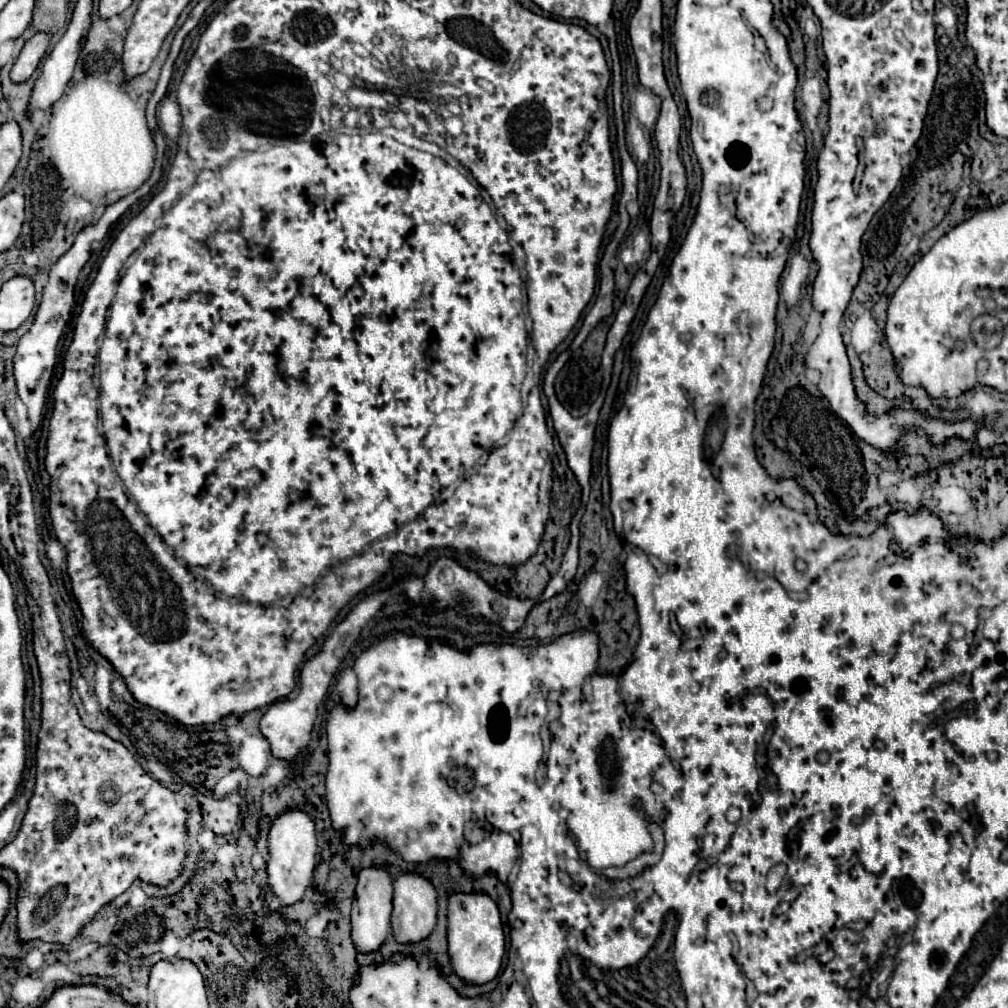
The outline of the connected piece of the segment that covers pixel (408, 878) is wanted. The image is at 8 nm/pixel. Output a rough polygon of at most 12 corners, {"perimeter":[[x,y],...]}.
{"perimeter":[[418,874],[394,880],[392,936],[424,942],[436,926],[436,890]]}

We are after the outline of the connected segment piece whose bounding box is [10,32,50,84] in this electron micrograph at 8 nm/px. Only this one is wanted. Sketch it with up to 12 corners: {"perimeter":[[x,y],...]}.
{"perimeter":[[34,34],[10,70],[14,84],[34,74],[48,48],[48,34]]}

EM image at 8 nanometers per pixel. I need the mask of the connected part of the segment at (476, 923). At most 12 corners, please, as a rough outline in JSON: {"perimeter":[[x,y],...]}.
{"perimeter":[[488,894],[448,900],[448,956],[472,986],[494,980],[504,932]]}

